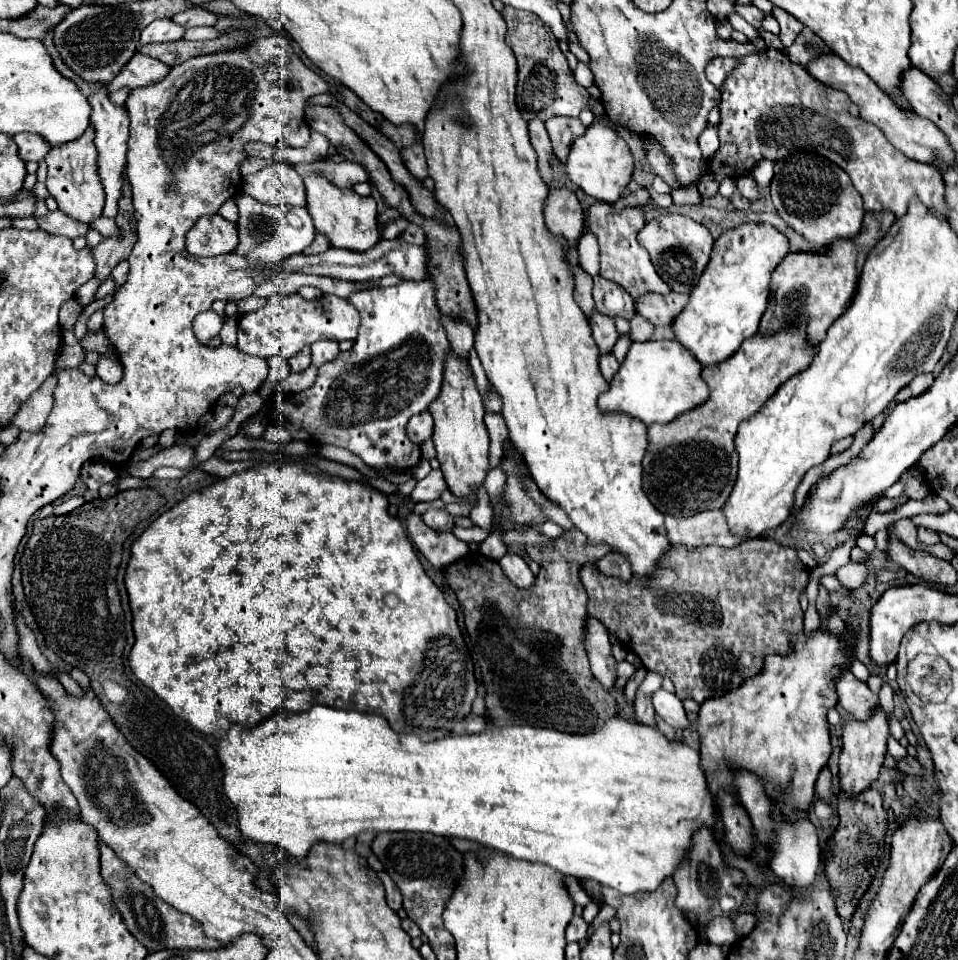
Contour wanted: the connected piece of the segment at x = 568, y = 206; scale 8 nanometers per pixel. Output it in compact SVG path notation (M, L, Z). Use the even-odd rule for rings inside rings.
M551 189L547 197L547 205L543 209L547 229L557 235L565 237L569 241L569 265L575 269L579 265L579 253L577 253L577 239L581 237L585 215L581 209L579 199L569 189Z

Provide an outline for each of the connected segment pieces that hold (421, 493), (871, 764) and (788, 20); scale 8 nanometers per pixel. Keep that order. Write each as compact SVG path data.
M437 469L437 471L431 471L425 479L417 481L417 487L413 489L411 499L413 499L415 503L433 501L433 499L439 499L439 495L441 495L445 489L447 489L447 483L443 481L441 469Z
M875 709L873 715L867 721L847 721L843 725L843 735L841 735L841 757L839 757L839 789L847 797L857 797L867 789L877 777L879 769L883 765L883 757L887 753L887 737L889 737L889 727L887 727L887 715L883 709Z
M779 7L773 9L773 17L775 17L777 23L779 23L779 29L781 29L781 31L779 31L779 37L781 37L783 45L789 47L789 45L795 41L795 37L799 35L799 31L803 29L803 23L799 23L793 15L785 13L785 11L779 9Z

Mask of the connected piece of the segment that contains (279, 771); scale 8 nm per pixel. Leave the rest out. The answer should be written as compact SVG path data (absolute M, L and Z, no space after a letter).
M315 705L313 709L305 713L291 713L285 709L279 709L273 717L259 723L255 729L243 729L239 725L233 725L227 731L225 739L217 741L217 755L223 763L225 777L223 777L223 789L229 801L239 811L239 829L245 837L270 843L285 850L292 857L305 857L313 841L325 839L329 843L343 843L347 837L357 835L361 831L427 831L433 835L443 837L463 837L469 841L477 841L481 845L489 845L497 851L503 851L517 859L527 861L539 861L555 871L575 877L579 881L593 879L601 885L609 885L617 889L623 895L633 895L639 891L655 891L663 879L671 877L675 873L675 865L683 859L683 853L691 849L691 833L701 827L709 827L713 833L719 825L723 825L723 845L729 845L729 849L739 857L749 857L753 849L753 825L749 819L747 809L739 801L731 801L727 793L719 793L719 801L711 797L711 791L707 789L707 775L699 767L701 757L699 751L691 749L689 745L681 741L667 739L659 729L649 725L639 725L639 721L619 719L613 717L607 721L599 731L587 733L587 735L571 735L571 733L559 733L555 729L541 729L541 727L491 727L487 733L477 735L451 735L433 743L421 743L415 735L399 735L395 733L387 719L375 713L359 713L359 711L341 711L331 709L325 705Z

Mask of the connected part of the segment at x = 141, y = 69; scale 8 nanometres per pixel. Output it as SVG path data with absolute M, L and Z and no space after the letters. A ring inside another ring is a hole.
M135 53L135 57L121 69L121 73L107 85L109 91L117 91L117 89L137 89L137 87L145 87L145 85L153 85L153 81L161 81L163 77L167 77L167 73L171 71L169 65L163 65L161 61Z

